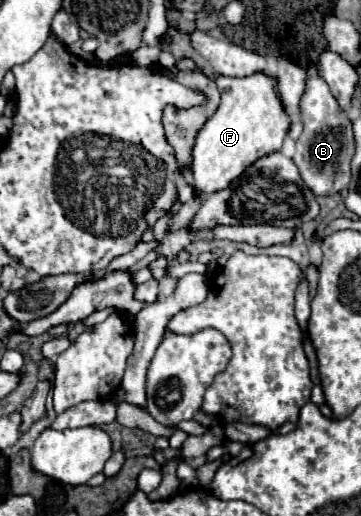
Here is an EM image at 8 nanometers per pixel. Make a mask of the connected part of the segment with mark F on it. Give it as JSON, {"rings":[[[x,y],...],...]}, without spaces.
{"rings":[[[250,74],[248,78],[216,76],[222,102],[214,116],[198,132],[192,150],[192,188],[198,194],[210,194],[226,188],[234,178],[238,178],[246,166],[254,164],[258,158],[282,148],[286,132],[292,124],[280,94],[276,92],[278,80],[268,74]]]}

